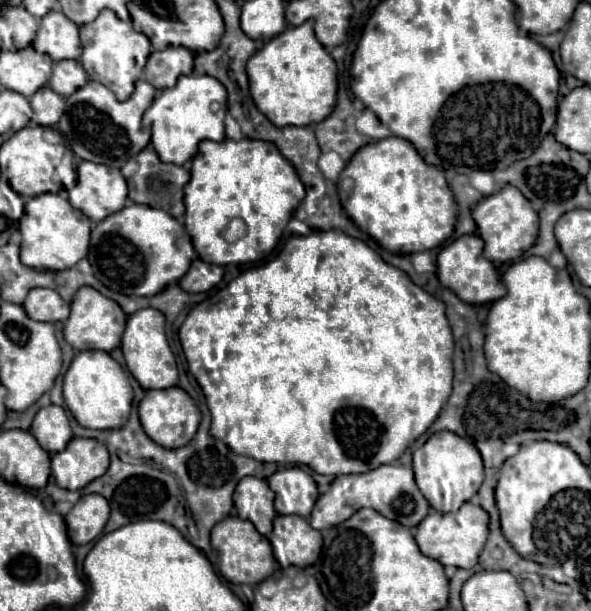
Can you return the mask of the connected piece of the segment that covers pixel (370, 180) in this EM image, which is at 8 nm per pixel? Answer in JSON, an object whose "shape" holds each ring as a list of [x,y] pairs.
{"shape":[[[386,137],[360,147],[341,172],[337,189],[341,203],[348,197],[344,209],[350,219],[392,253],[440,247],[454,231],[458,205],[444,173],[428,165],[406,139]]]}

